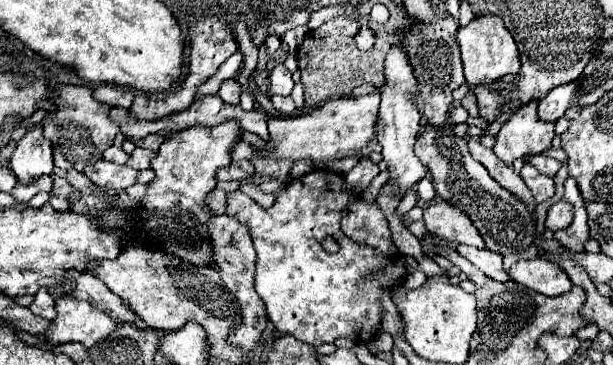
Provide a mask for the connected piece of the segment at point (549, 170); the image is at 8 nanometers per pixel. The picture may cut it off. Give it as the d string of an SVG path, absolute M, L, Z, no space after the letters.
M544 154L530 156L530 158L528 158L528 162L530 162L534 168L538 168L542 174L550 176L550 178L554 178L554 176L556 176L556 172L558 172L558 170L560 170L560 166L562 166L558 160L548 158L548 156L544 156Z

